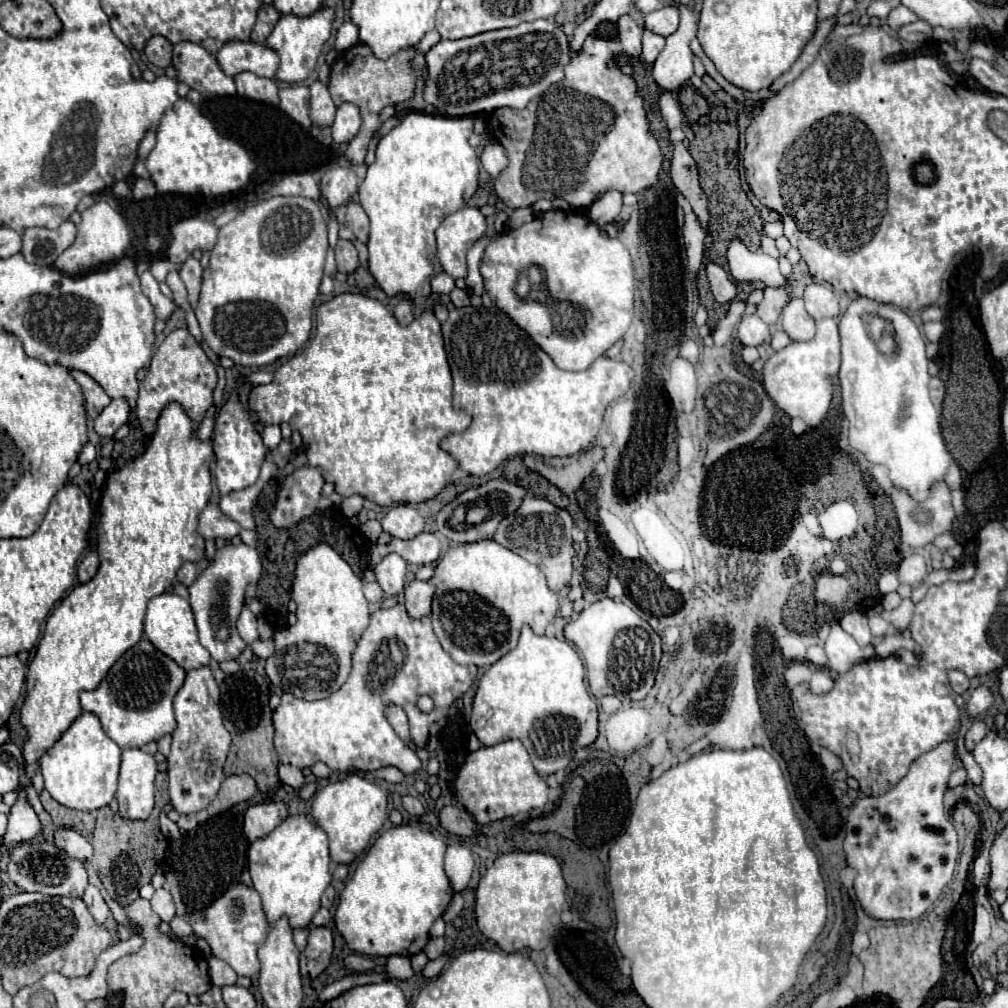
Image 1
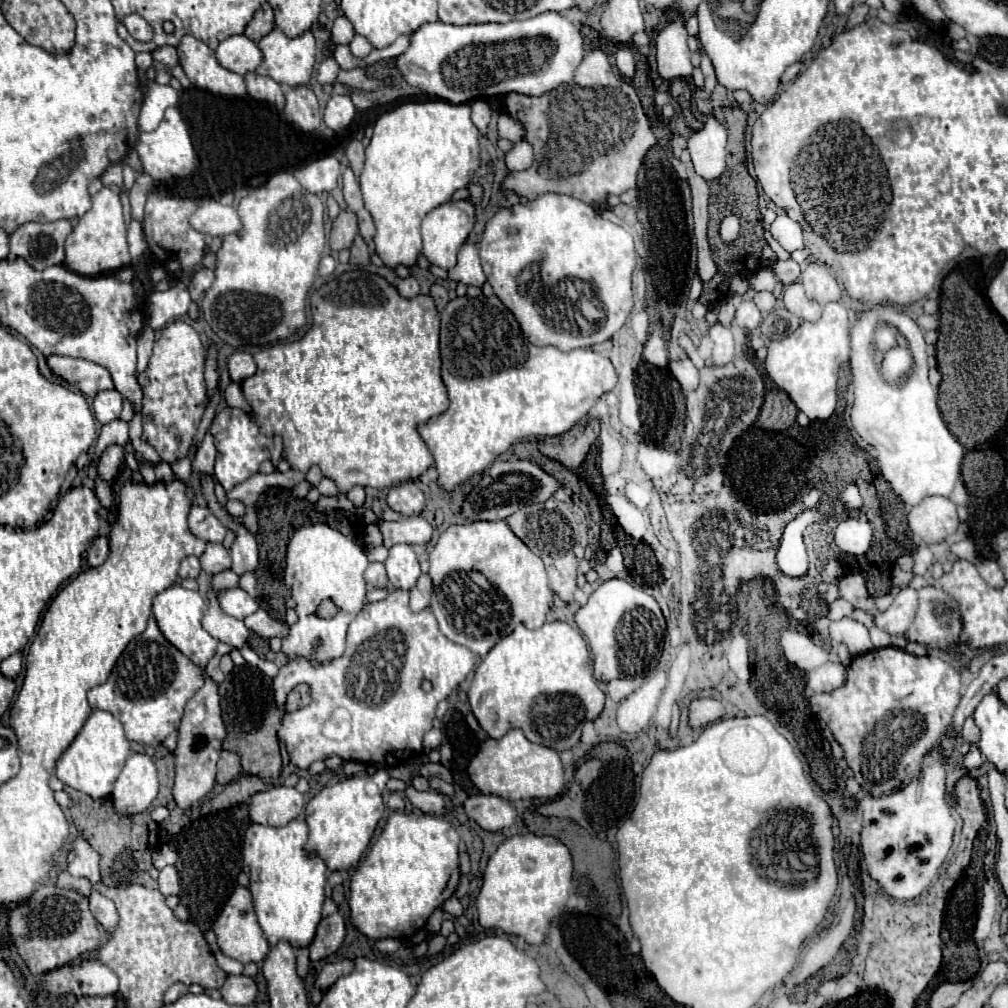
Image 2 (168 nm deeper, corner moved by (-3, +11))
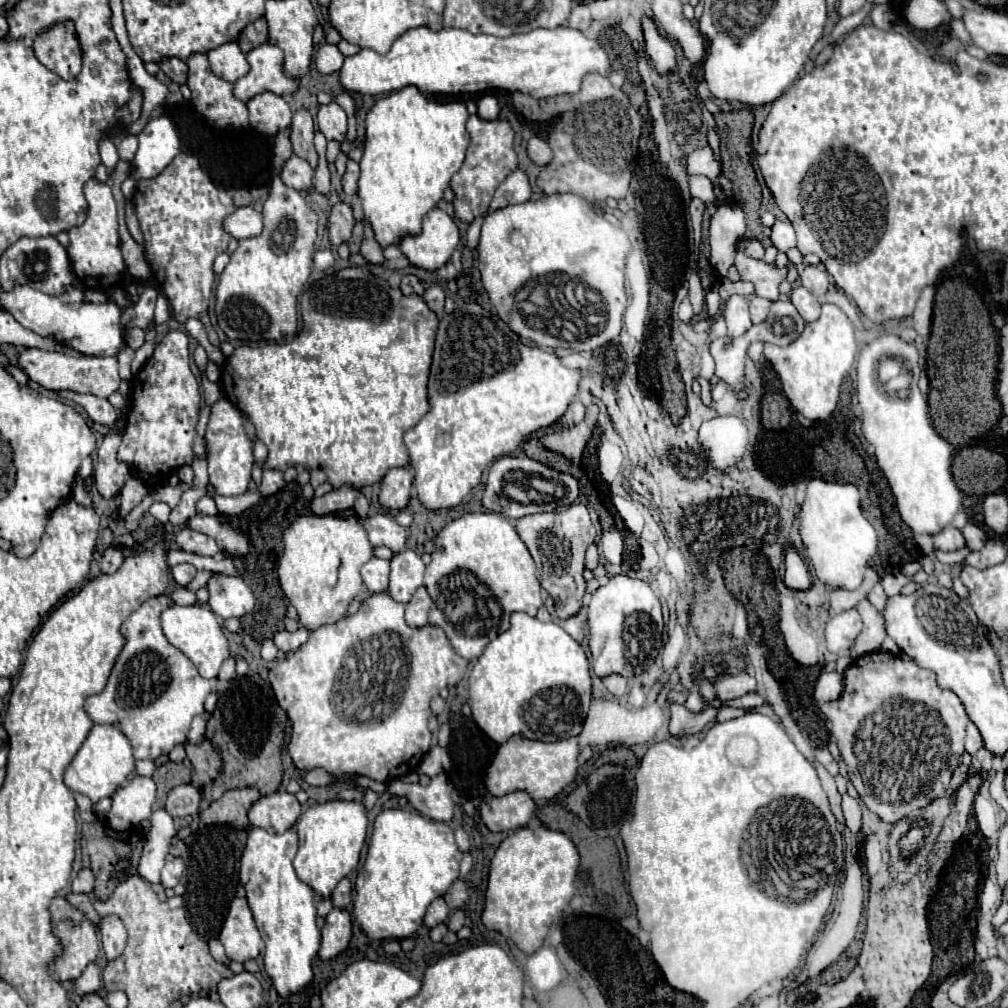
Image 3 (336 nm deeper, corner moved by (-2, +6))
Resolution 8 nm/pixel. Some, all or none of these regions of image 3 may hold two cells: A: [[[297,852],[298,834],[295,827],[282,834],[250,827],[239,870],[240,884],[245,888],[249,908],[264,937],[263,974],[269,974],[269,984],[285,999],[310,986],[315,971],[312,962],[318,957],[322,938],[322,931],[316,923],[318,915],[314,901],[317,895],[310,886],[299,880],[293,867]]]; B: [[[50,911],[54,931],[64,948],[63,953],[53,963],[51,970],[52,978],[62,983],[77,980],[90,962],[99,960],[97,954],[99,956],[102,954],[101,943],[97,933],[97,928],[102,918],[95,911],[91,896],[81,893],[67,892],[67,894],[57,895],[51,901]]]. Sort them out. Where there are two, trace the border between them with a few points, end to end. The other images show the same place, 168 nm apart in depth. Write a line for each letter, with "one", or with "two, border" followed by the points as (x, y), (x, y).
A: one
B: two, border (65, 894), (65, 898), (97, 926)

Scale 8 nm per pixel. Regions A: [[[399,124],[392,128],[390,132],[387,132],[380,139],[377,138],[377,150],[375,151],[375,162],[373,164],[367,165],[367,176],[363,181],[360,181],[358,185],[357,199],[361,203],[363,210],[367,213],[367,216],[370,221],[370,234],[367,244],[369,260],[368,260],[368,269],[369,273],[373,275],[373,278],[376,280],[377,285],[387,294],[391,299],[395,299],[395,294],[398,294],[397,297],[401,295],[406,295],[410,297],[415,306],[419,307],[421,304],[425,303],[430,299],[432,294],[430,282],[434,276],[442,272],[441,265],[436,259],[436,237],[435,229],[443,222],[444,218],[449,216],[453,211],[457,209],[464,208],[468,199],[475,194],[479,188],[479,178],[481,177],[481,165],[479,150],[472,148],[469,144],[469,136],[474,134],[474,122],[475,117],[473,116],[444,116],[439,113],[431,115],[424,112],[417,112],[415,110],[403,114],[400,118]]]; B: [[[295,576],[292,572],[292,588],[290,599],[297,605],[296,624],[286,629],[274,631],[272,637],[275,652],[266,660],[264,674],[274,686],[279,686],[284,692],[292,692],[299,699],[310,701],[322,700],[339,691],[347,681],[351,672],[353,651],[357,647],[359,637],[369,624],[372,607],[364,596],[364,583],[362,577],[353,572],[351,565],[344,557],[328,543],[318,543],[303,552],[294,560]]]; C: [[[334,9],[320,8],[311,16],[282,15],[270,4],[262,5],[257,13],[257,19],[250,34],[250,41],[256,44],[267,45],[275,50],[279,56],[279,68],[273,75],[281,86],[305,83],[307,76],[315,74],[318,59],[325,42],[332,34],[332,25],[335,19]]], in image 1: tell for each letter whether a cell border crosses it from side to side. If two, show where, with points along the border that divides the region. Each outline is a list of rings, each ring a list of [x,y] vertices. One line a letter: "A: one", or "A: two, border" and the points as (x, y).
A: one
B: one
C: two, border (282, 15), (266, 37), (266, 44)

